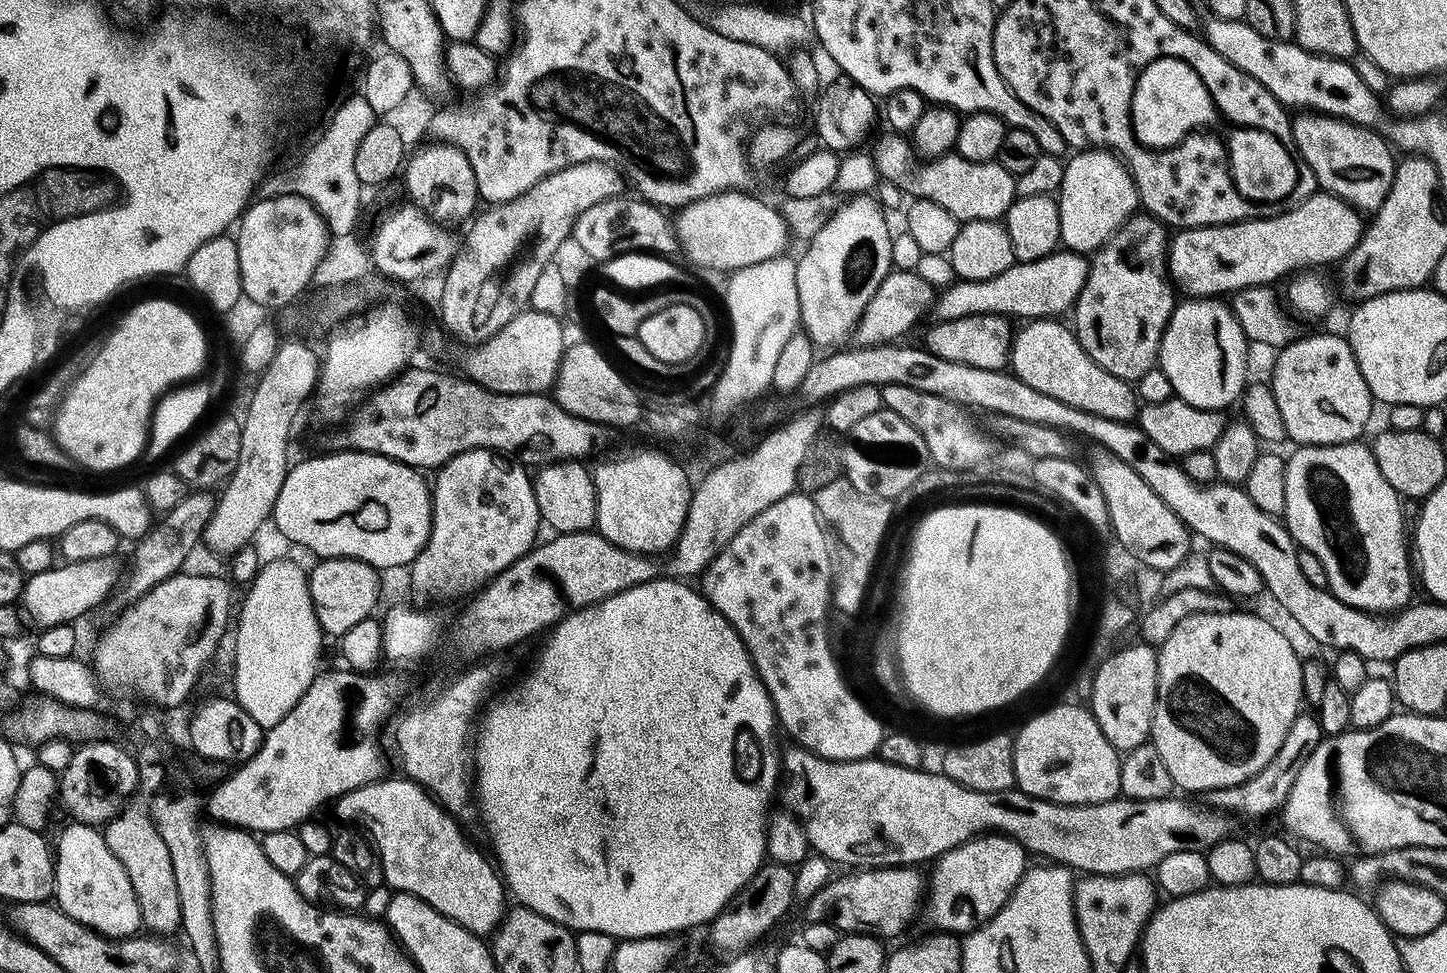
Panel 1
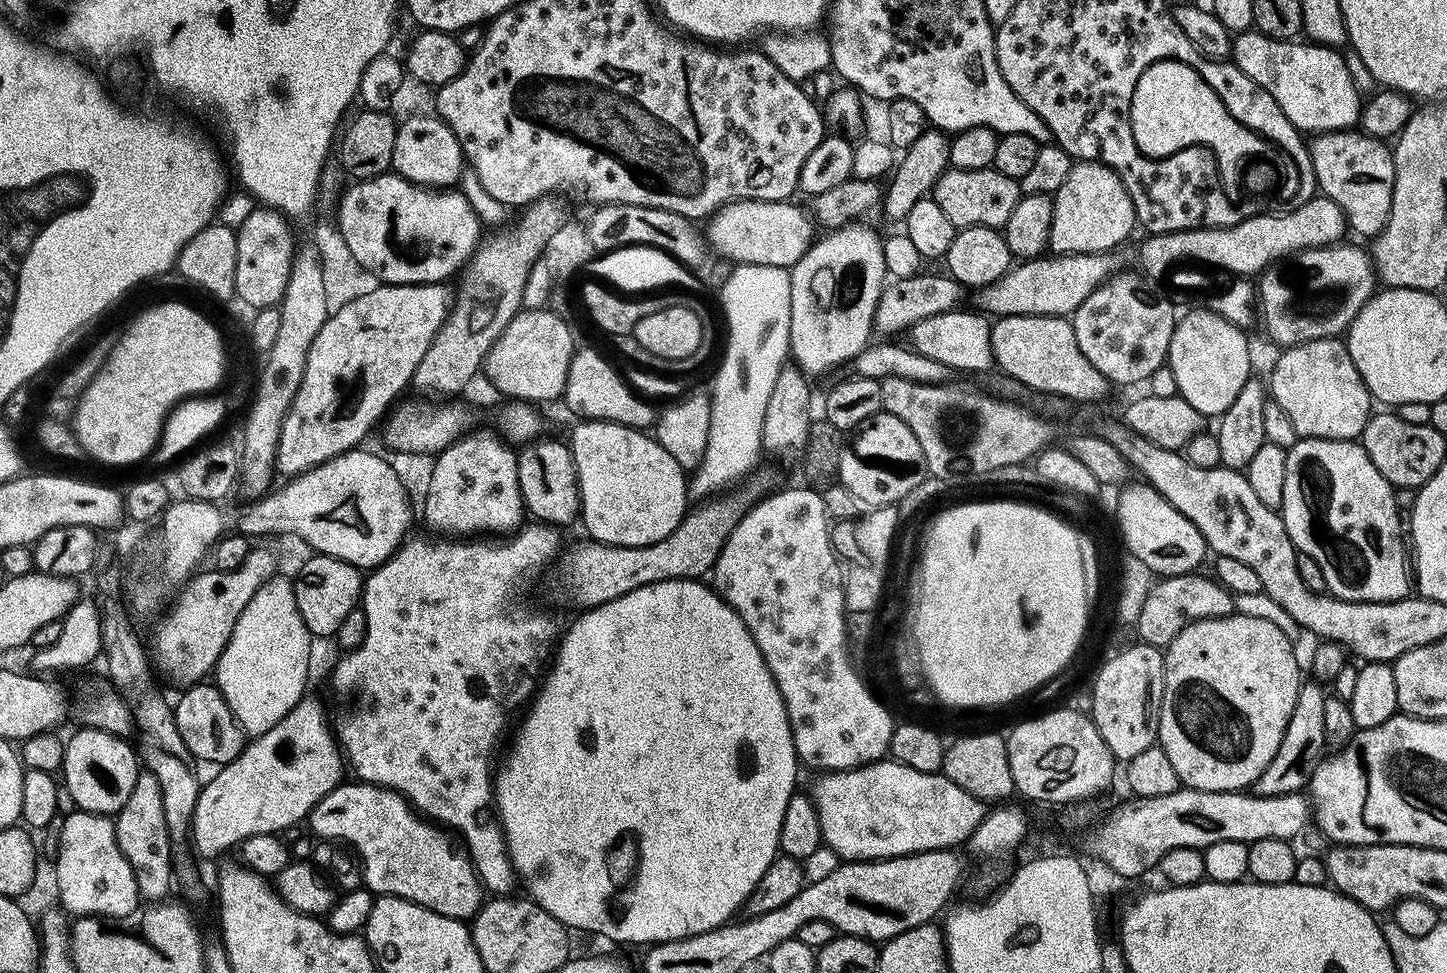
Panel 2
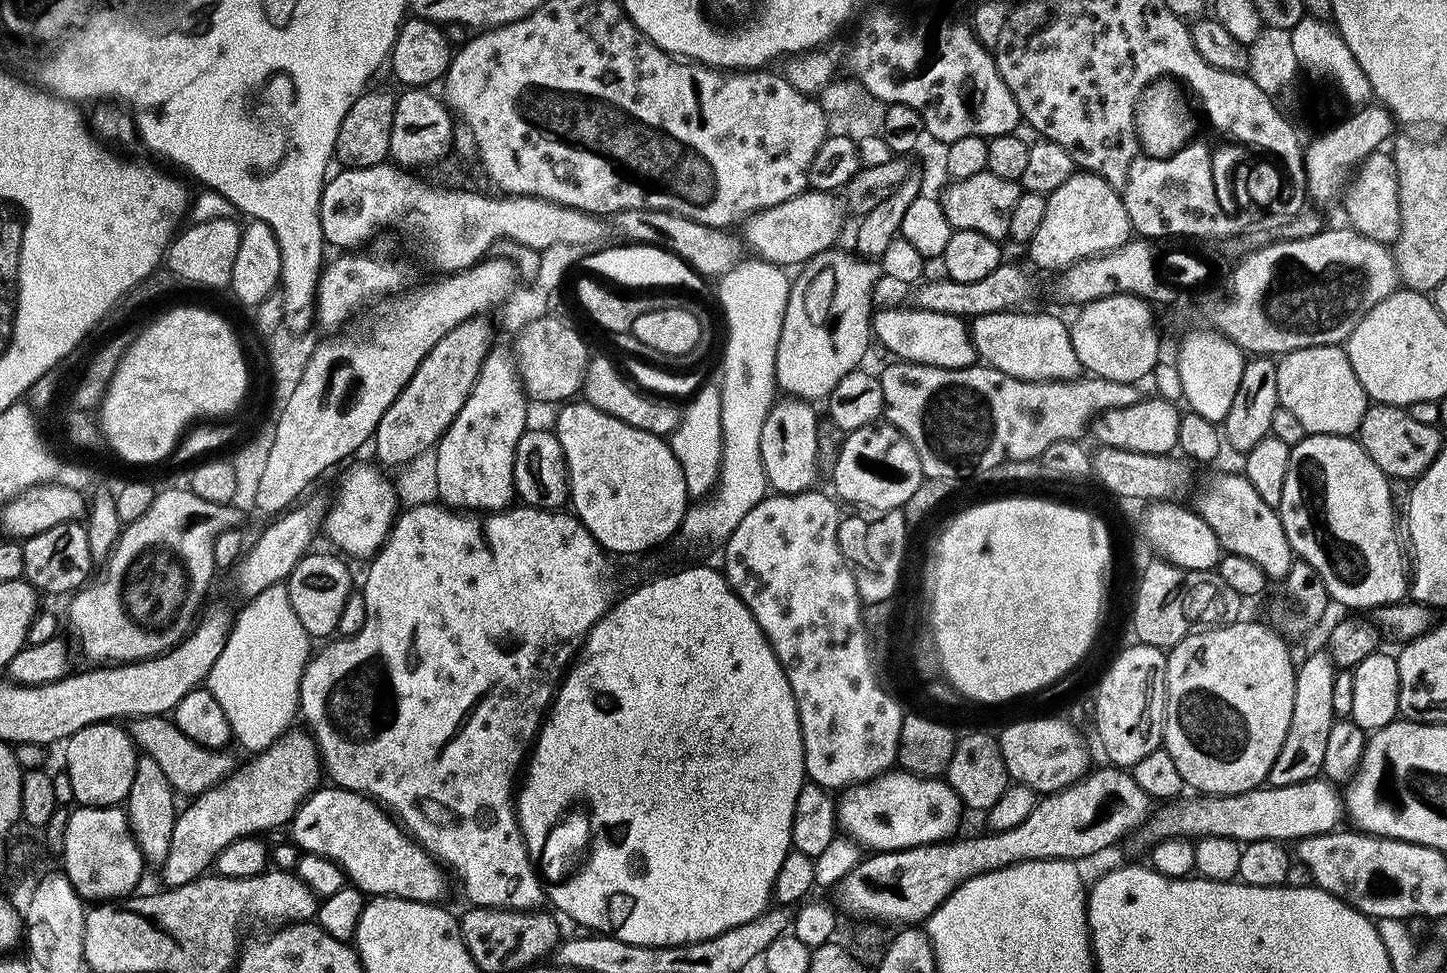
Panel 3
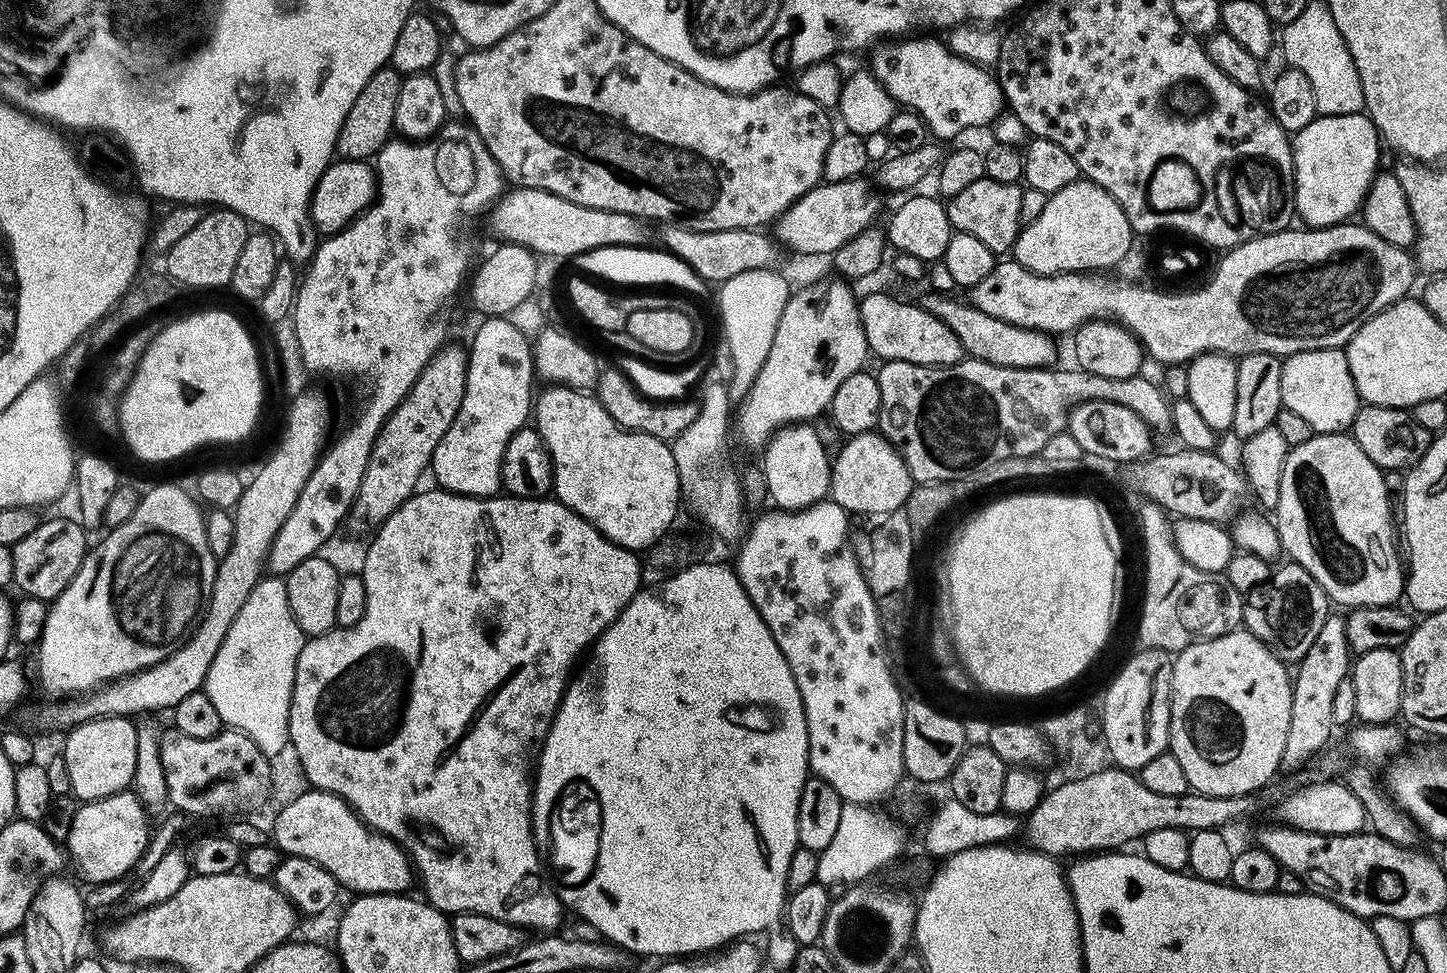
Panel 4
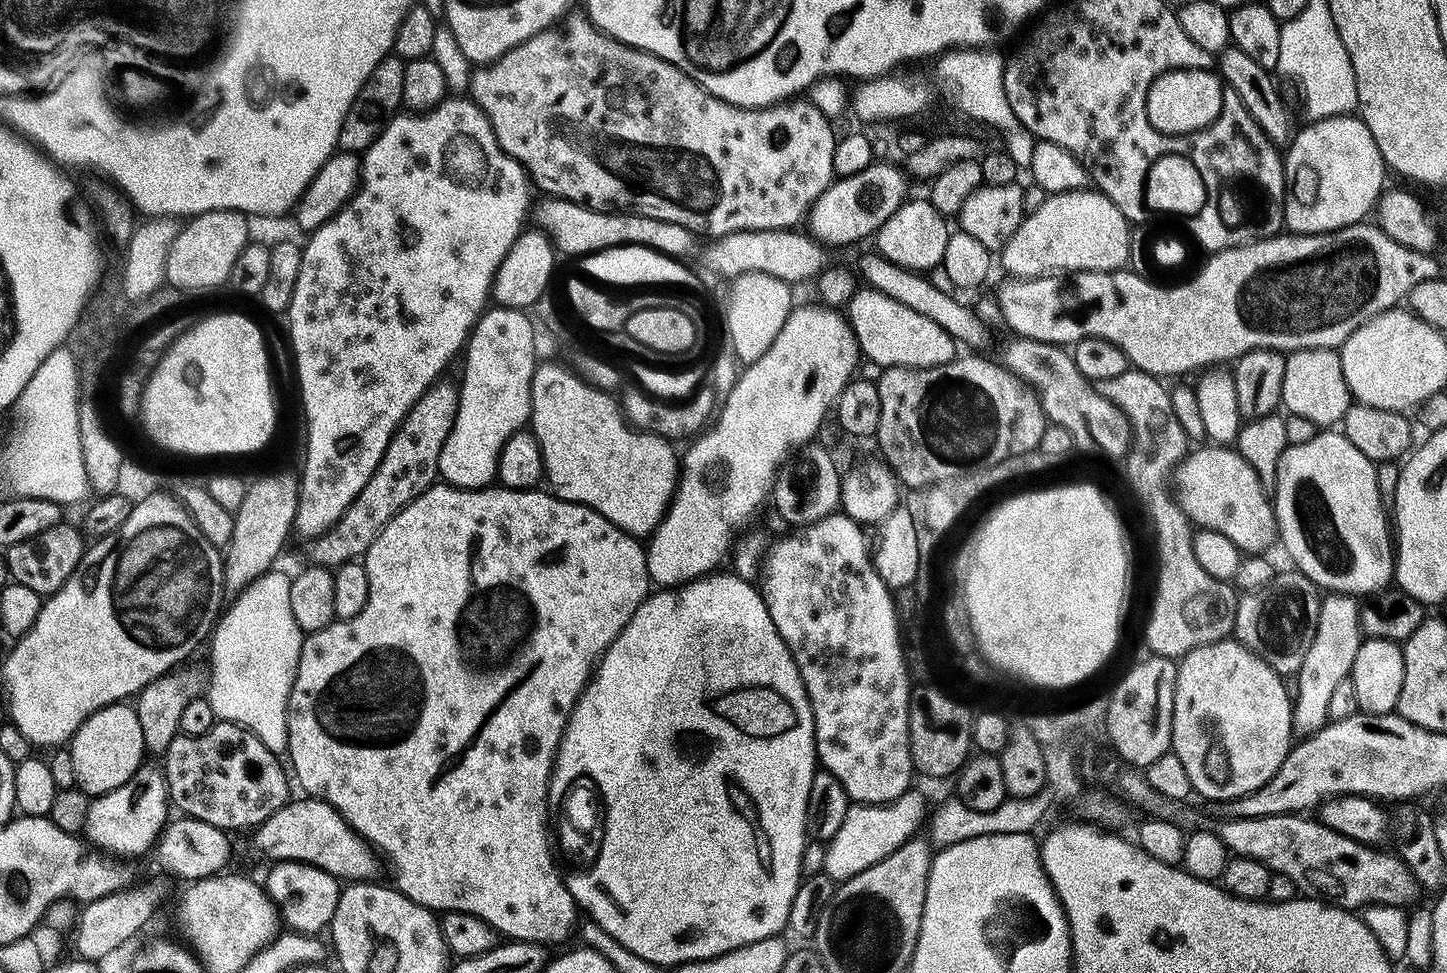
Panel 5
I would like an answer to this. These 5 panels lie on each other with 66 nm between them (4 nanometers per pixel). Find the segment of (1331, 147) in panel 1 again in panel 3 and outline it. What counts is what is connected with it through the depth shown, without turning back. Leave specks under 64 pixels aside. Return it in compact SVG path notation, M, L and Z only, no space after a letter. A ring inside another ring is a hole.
M1374 151L1360 162L1353 176L1342 194L1347 225L1379 244L1395 243L1401 230L1401 210L1398 206L1398 172L1391 153Z

